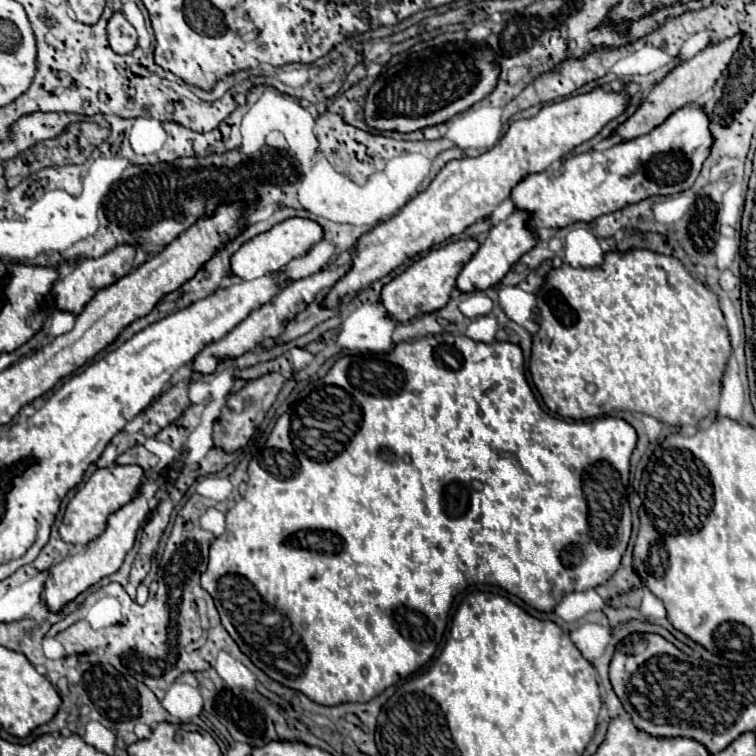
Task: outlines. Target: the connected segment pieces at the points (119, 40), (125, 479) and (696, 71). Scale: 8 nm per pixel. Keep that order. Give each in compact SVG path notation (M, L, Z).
M115 12L107 24L109 44L117 54L129 54L137 46L137 32L121 12Z
M111 466L111 468L99 468L93 472L93 476L77 490L77 494L69 500L63 522L59 526L59 536L63 542L71 544L87 544L95 540L103 530L107 528L109 514L117 512L121 506L129 504L141 488L143 482L143 468L141 466Z
M741 34L733 36L733 38L727 38L723 40L721 44L717 46L707 46L705 50L701 50L697 56L693 56L691 60L687 62L681 62L679 66L675 66L651 92L649 96L645 98L645 106L641 102L641 106L635 110L633 116L629 116L623 124L619 124L613 134L617 134L623 142L625 140L633 140L641 134L649 134L655 126L659 126L665 118L669 118L669 114L673 114L675 110L683 108L685 104L689 102L695 102L699 96L703 96L711 86L713 82L721 76L721 72L725 72L725 66L729 66L731 62L731 56L733 52L737 50L737 46L741 44Z

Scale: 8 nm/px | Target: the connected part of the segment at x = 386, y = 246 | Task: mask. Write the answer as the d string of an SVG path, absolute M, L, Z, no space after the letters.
M595 88L589 94L571 96L561 102L545 104L537 116L529 120L515 120L499 144L477 158L459 158L447 162L433 178L427 190L409 200L399 214L377 224L363 236L359 236L351 252L349 272L325 294L321 306L337 308L345 296L361 292L365 286L381 280L401 264L409 264L415 256L431 250L433 246L461 234L467 226L489 216L497 204L509 198L509 186L521 178L521 174L533 174L547 170L551 162L567 156L575 146L591 140L609 120L625 112L629 98L623 92L605 92Z

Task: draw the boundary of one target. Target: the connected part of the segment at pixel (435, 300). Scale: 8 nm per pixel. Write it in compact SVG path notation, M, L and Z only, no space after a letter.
M473 238L459 240L459 242L451 242L443 248L431 250L427 256L413 262L405 272L395 276L389 284L385 284L381 288L381 304L387 312L387 316L391 316L395 322L407 322L415 316L441 310L451 298L451 292L455 288L455 280L457 280L457 274L461 272L461 266L465 266L465 262L469 262L469 258L473 256L473 250L477 250L477 246L479 244Z

